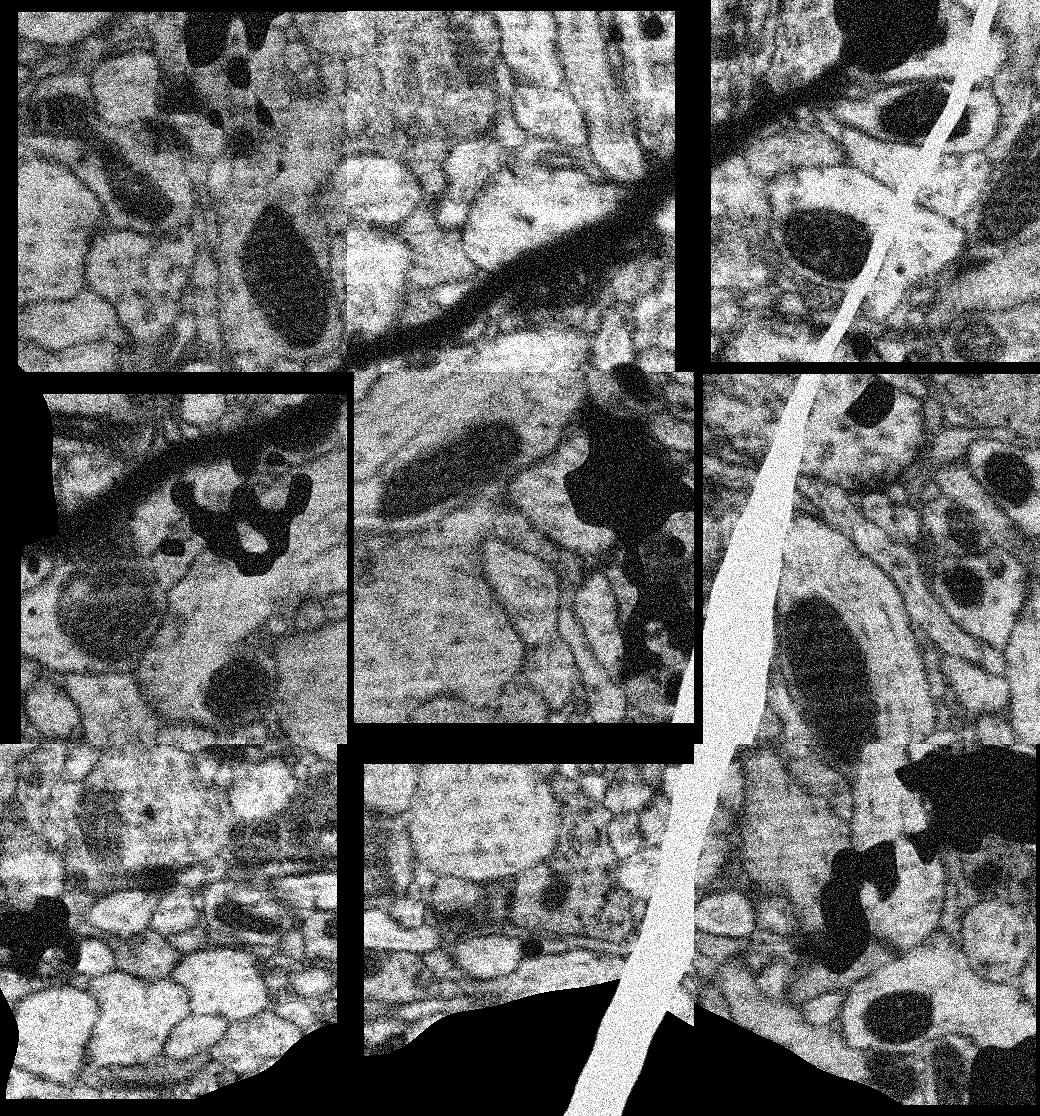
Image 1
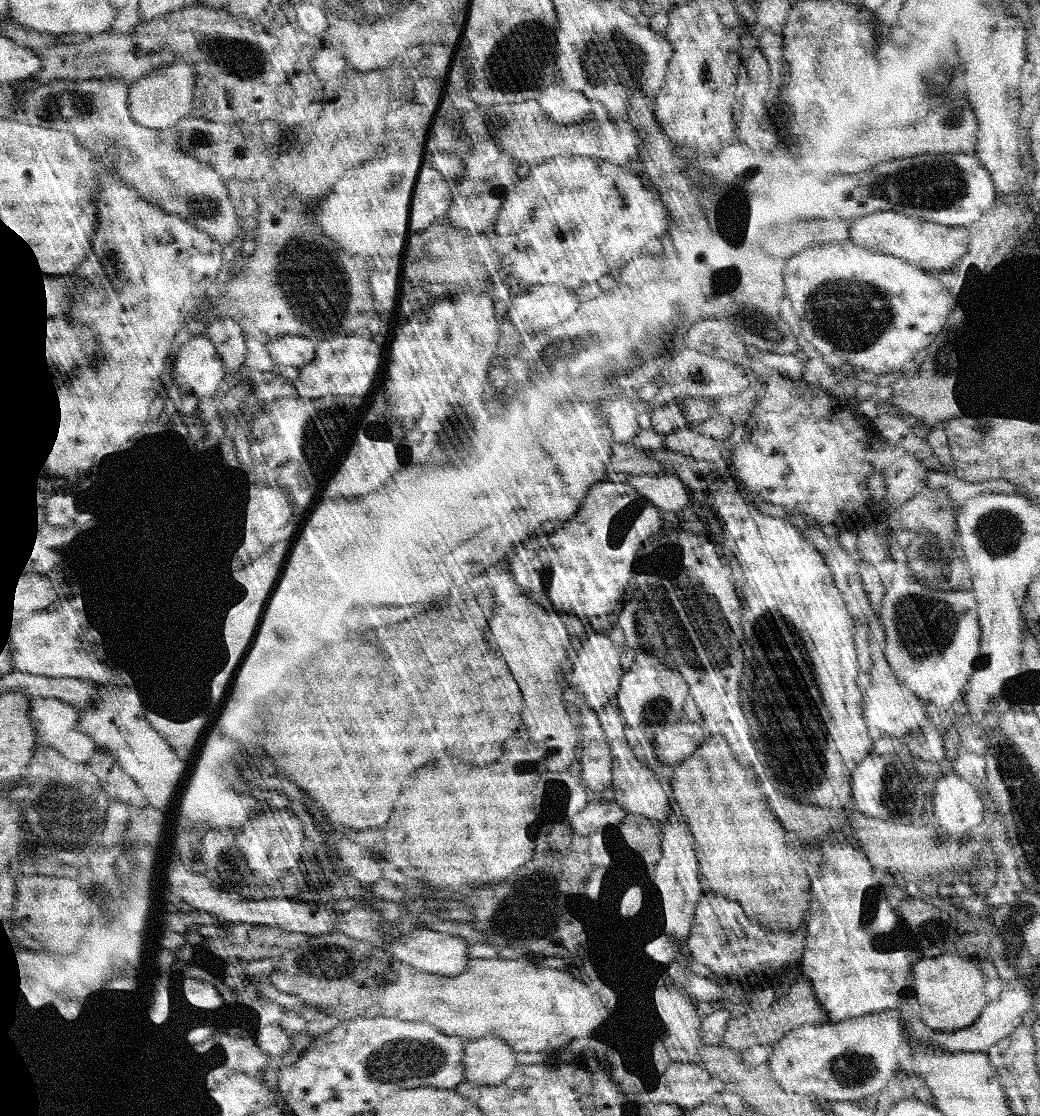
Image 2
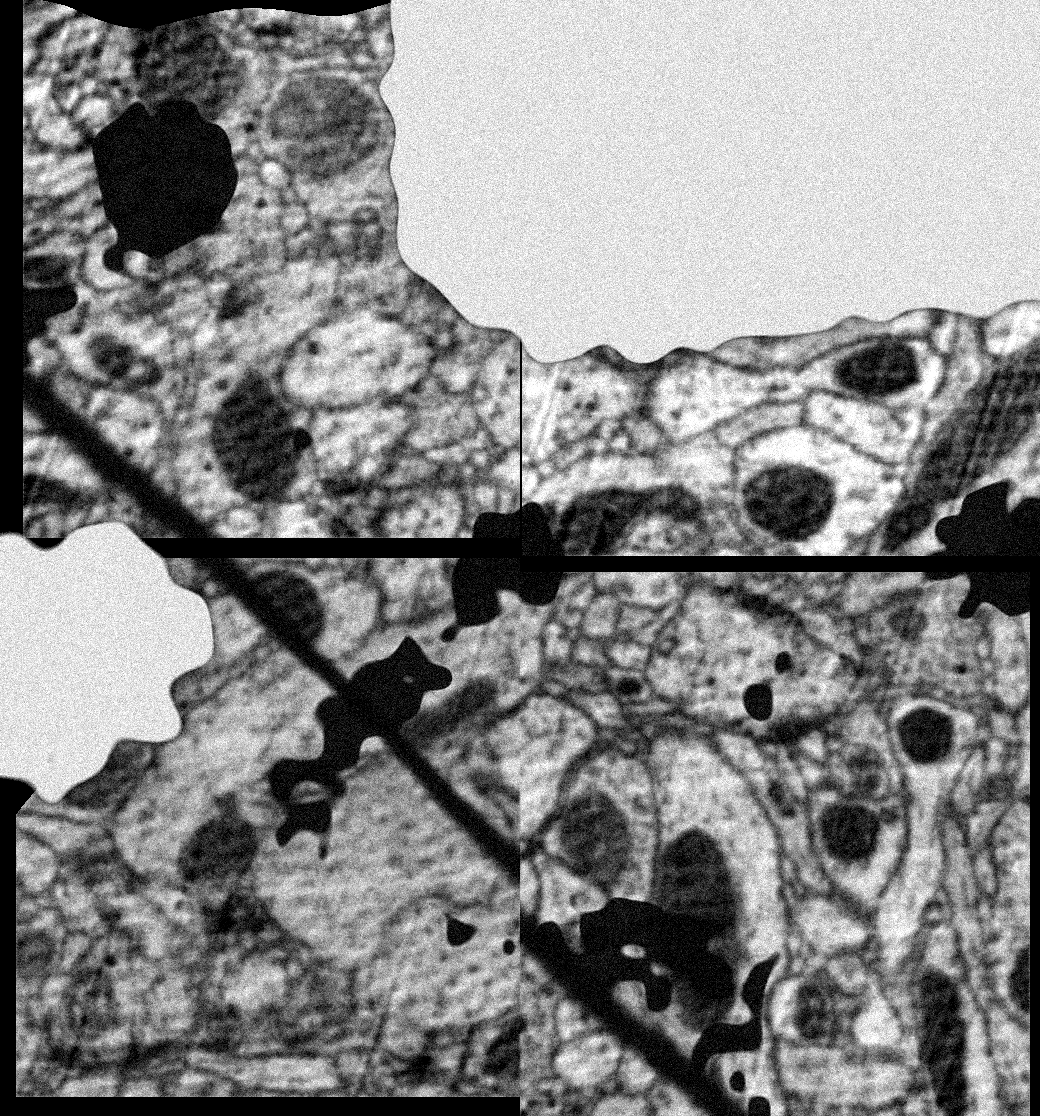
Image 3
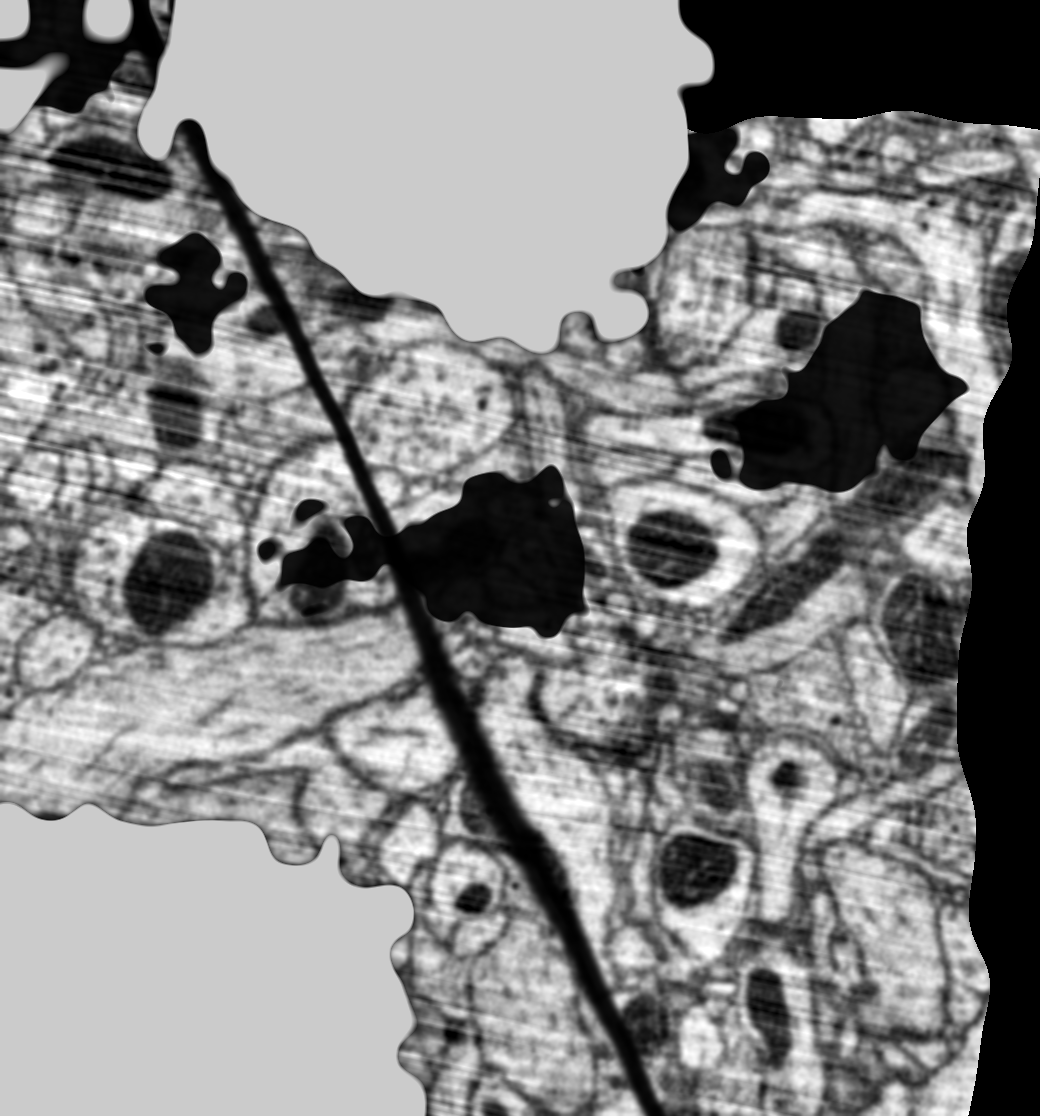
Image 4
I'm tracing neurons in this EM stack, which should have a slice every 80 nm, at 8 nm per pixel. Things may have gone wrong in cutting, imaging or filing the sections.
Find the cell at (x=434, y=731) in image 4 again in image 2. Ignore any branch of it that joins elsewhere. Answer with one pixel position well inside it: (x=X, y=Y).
(x=585, y=569)

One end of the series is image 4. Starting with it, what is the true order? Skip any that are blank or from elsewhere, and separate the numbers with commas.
4, 2, 3, 1

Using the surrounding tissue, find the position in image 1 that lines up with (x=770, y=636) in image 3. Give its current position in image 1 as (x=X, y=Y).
(x=841, y=384)

